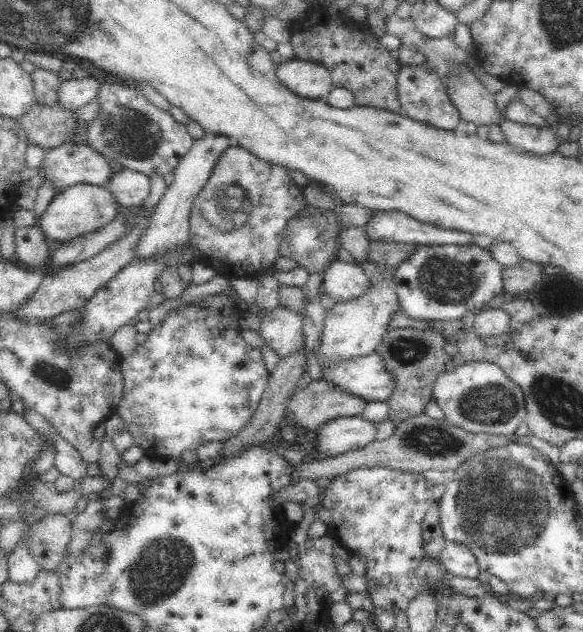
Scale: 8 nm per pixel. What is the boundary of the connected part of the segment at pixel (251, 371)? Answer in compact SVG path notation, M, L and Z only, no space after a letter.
M229 281L222 292L169 310L165 319L147 333L145 342L120 362L123 395L116 413L125 420L135 445L145 448L150 457L181 458L182 451L213 441L224 442L237 435L260 407L270 373L263 363L262 353L252 351L241 336L243 312L233 300L231 291L234 287Z

